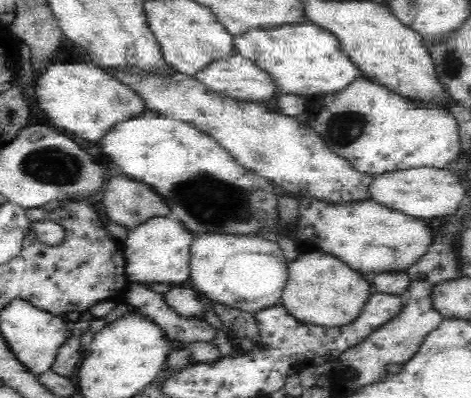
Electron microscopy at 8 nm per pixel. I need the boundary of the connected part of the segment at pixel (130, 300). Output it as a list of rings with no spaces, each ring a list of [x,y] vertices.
[[[130,285],[123,296],[126,304],[135,308],[147,322],[154,324],[166,336],[181,343],[211,342],[216,332],[198,315],[180,315],[170,306],[165,294],[142,285]]]

